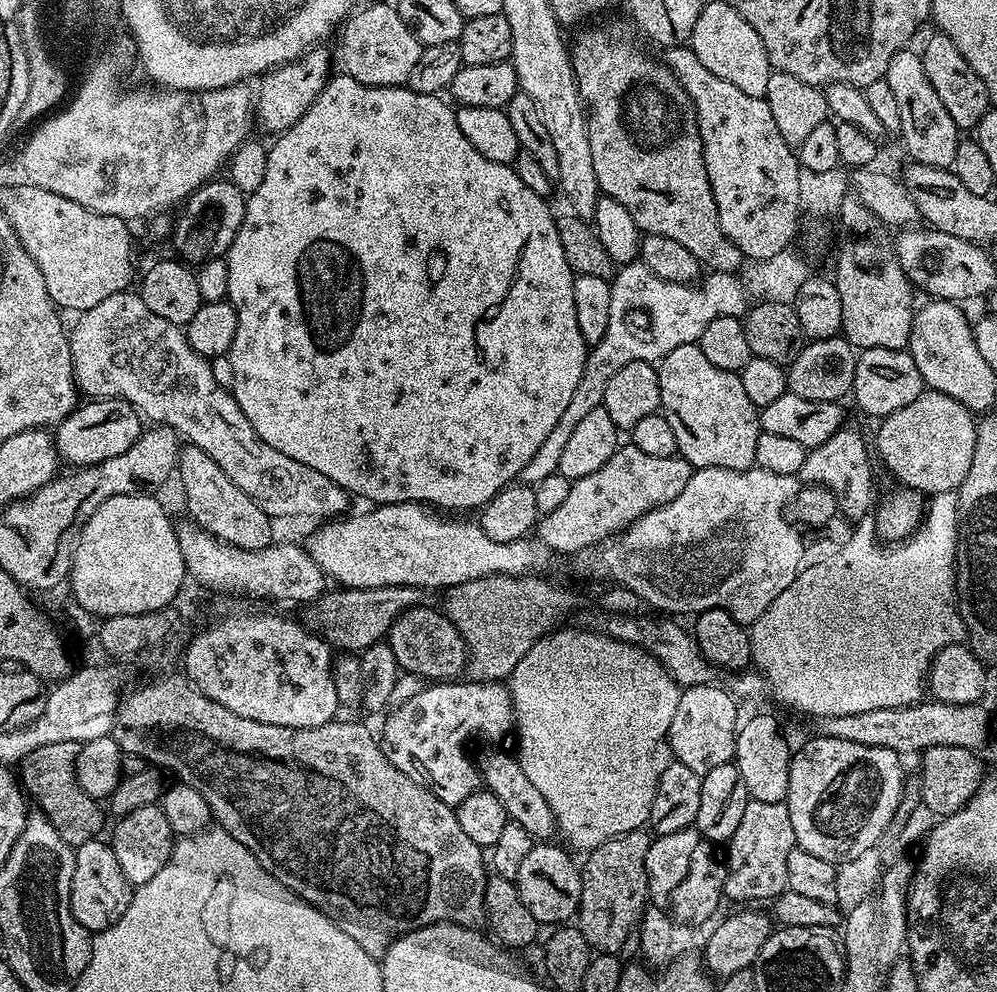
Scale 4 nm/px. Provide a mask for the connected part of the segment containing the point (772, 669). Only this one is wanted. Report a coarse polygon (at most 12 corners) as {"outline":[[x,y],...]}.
{"outline":[[956,492],[865,518],[750,626],[811,718],[921,703],[966,636]]}

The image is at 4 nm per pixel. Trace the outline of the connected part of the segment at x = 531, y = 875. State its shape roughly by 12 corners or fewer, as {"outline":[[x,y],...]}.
{"outline":[[556,842],[533,843],[516,888],[540,924],[580,911],[581,869]]}

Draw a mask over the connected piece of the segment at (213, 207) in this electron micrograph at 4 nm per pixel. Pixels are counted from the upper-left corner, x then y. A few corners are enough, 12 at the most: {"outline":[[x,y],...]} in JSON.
{"outline":[[213,178],[183,201],[173,253],[221,259],[242,226],[245,193]]}

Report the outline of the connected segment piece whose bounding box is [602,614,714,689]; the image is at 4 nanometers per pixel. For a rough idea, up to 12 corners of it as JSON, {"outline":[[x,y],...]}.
{"outline":[[608,614],[603,635],[645,648],[681,689],[713,665],[675,619]]}

